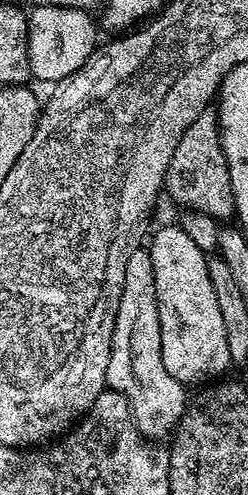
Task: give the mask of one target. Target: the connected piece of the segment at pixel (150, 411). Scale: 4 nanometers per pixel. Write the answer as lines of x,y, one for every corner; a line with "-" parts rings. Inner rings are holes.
145,247
136,249
131,259
127,259
127,271
123,275
123,295
119,295
119,311
115,315
113,346
111,359
107,363
105,384
129,400
133,422
142,438
168,438
185,413
186,386
177,381
171,371
167,371
167,367
163,367
155,271
151,267
149,250

